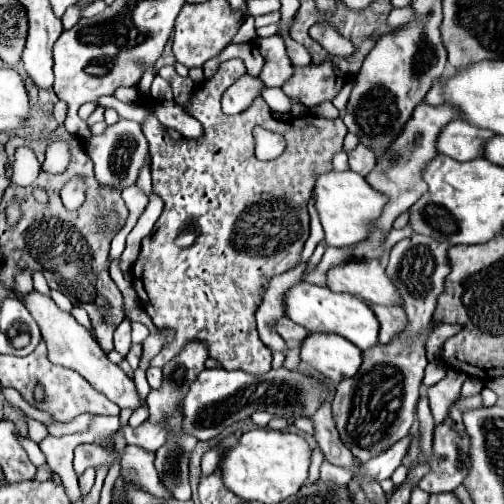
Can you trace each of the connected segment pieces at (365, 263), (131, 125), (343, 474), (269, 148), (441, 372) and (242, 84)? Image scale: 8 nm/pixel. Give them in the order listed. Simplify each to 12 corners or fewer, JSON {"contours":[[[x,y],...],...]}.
{"contours":[[[379,260],[329,270],[333,292],[381,306],[403,306]],[[119,120],[89,138],[97,182],[123,190],[145,166],[137,122]],[[331,462],[321,464],[321,478],[347,484],[351,472],[333,466]],[[255,128],[255,154],[273,160],[285,150],[283,136]],[[427,364],[423,384],[433,386],[445,376],[445,368]],[[241,76],[223,94],[223,112],[245,112],[265,84]]]}

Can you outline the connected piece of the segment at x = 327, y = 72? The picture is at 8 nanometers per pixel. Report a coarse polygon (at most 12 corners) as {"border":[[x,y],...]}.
{"border":[[330,61],[294,67],[283,92],[311,108],[348,75]]}

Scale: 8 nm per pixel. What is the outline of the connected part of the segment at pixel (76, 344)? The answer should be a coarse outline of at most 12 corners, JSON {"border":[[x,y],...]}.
{"border":[[37,290],[23,298],[53,364],[119,408],[145,400],[95,338]]}

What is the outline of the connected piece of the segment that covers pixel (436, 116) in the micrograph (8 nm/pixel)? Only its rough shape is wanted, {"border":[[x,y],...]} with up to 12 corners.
{"border":[[421,102],[367,174],[389,196],[373,230],[389,230],[425,192],[423,170],[453,106]]}

